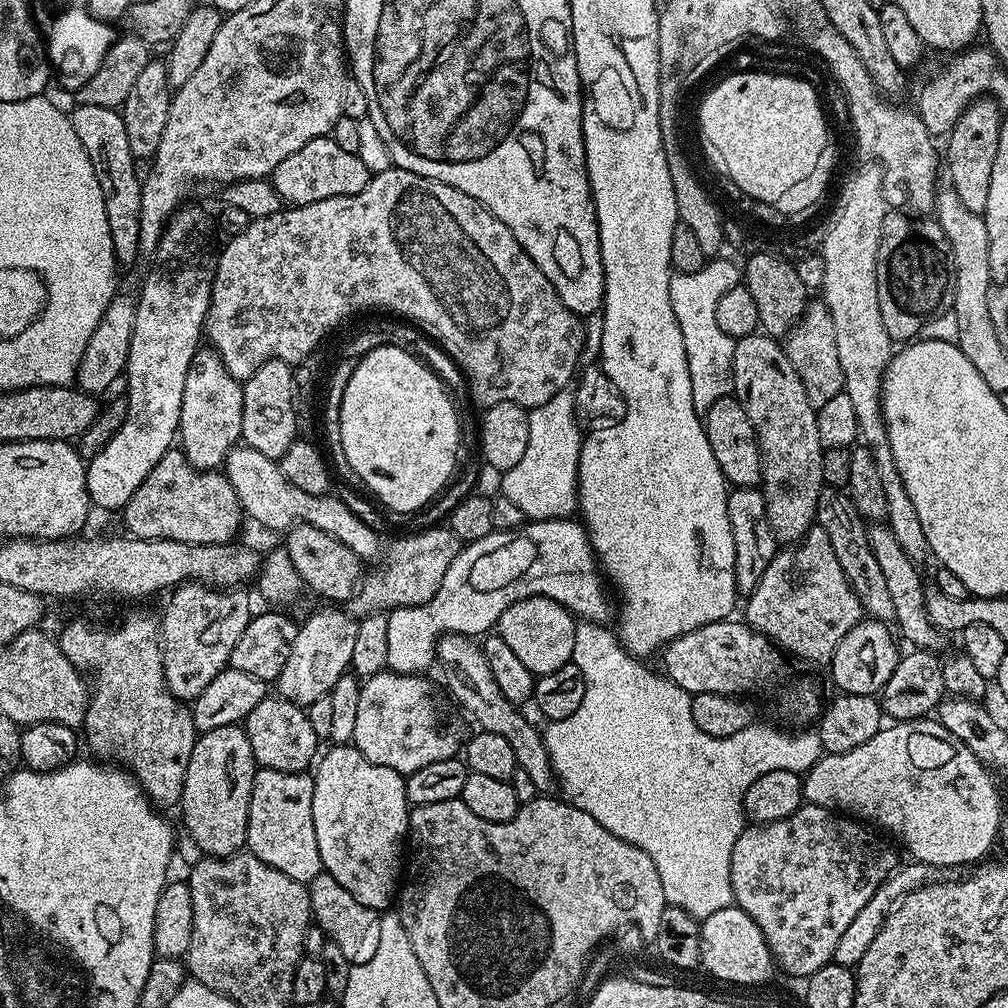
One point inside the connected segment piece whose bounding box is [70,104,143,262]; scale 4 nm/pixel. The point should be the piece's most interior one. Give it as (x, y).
(101, 130)

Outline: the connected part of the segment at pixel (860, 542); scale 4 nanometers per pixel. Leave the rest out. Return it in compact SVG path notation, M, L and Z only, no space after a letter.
M826 486L820 491L816 507L816 524L822 530L826 530L826 538L830 538L834 554L838 554L838 562L851 582L856 596L859 597L863 611L873 620L891 621L895 617L894 598L890 598L886 574L882 574L882 566L878 566L878 558L875 557L870 544L869 525L844 488Z

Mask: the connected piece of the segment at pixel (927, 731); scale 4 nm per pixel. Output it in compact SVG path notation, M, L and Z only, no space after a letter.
M939 719L901 720L889 723L889 725L889 728L888 725L881 727L880 732L874 734L874 738L870 738L870 742L862 742L862 746L854 746L854 750L829 752L821 756L819 762L813 768L808 769L803 777L805 801L809 804L821 804L824 808L831 808L841 814L855 814L861 821L871 822L877 829L885 828L885 830L880 829L885 833L893 832L908 847L908 852L912 855L909 857L913 861L921 864L931 864L937 870L956 868L959 864L973 863L972 865L975 865L977 862L983 861L987 857L984 855L991 850L992 843L997 843L1002 819L1002 813L1000 813L1000 788L996 785L995 778L997 779L997 777L994 775L993 769L989 768L979 757L973 754L970 746L966 746L966 742L962 742L962 738L954 738L954 734L950 734L950 730L946 730L946 726L942 726Z

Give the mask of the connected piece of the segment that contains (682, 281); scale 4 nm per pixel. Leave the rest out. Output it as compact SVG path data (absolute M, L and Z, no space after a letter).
M712 258L705 263L702 270L694 274L676 272L670 282L670 306L674 306L674 318L678 318L678 326L682 330L682 342L686 342L686 362L690 366L690 390L694 394L694 406L697 412L704 414L718 398L729 395L733 391L732 363L734 362L734 350L736 341L726 330L718 326L718 298L726 294L726 290L734 290L734 286L741 283L742 268L732 260L725 258Z

